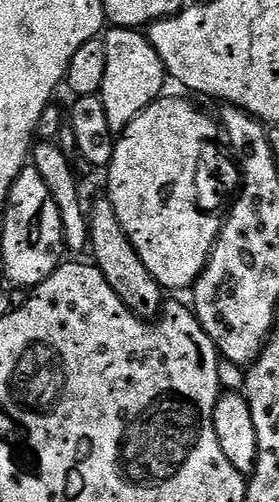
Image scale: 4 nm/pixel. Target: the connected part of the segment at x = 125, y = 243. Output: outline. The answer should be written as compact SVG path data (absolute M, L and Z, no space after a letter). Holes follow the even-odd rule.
M102 195L102 198L88 209L88 224L90 227L90 244L89 252L94 252L92 257L93 264L97 265L98 270L108 279L112 291L120 295L120 303L128 307L143 319L154 319L161 314L164 304L164 290L162 285L154 278L152 271L144 267L144 259L132 247L132 239L120 227L120 219L116 219L116 207L112 207L109 196ZM163 296L163 297L162 297Z

